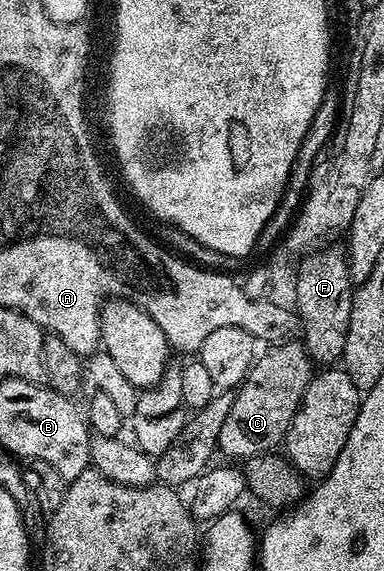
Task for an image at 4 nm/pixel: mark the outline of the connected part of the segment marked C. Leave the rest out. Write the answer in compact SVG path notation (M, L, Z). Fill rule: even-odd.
M286 340L268 347L265 355L258 357L249 369L249 377L233 394L231 412L223 420L217 450L225 460L258 458L277 449L284 443L291 420L301 403L303 392L315 373L315 363L304 345L297 340Z

